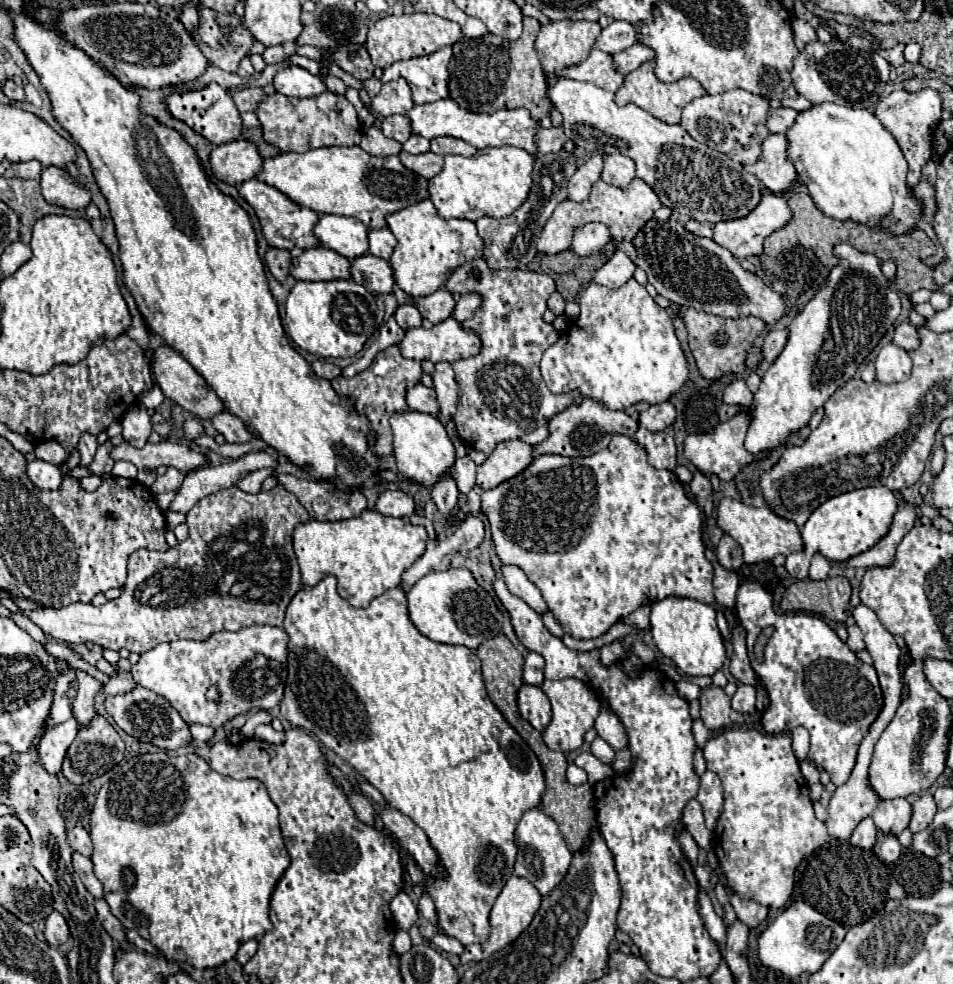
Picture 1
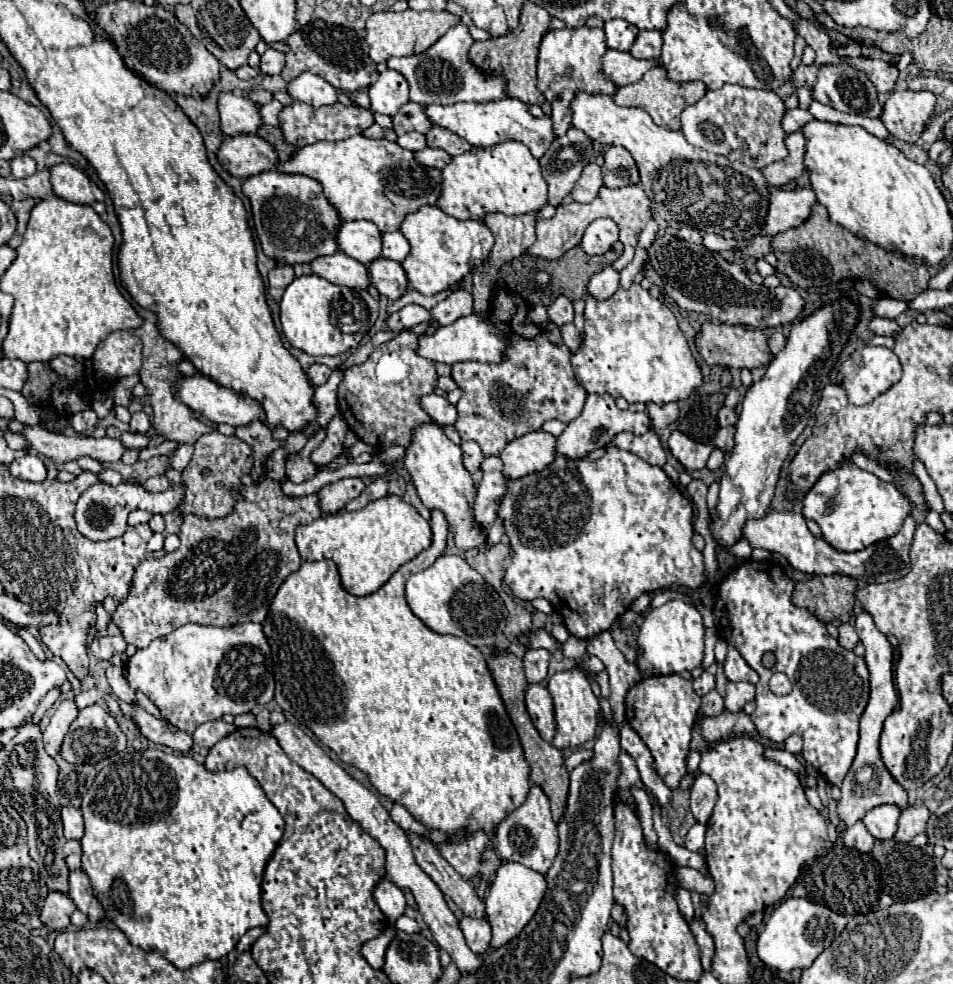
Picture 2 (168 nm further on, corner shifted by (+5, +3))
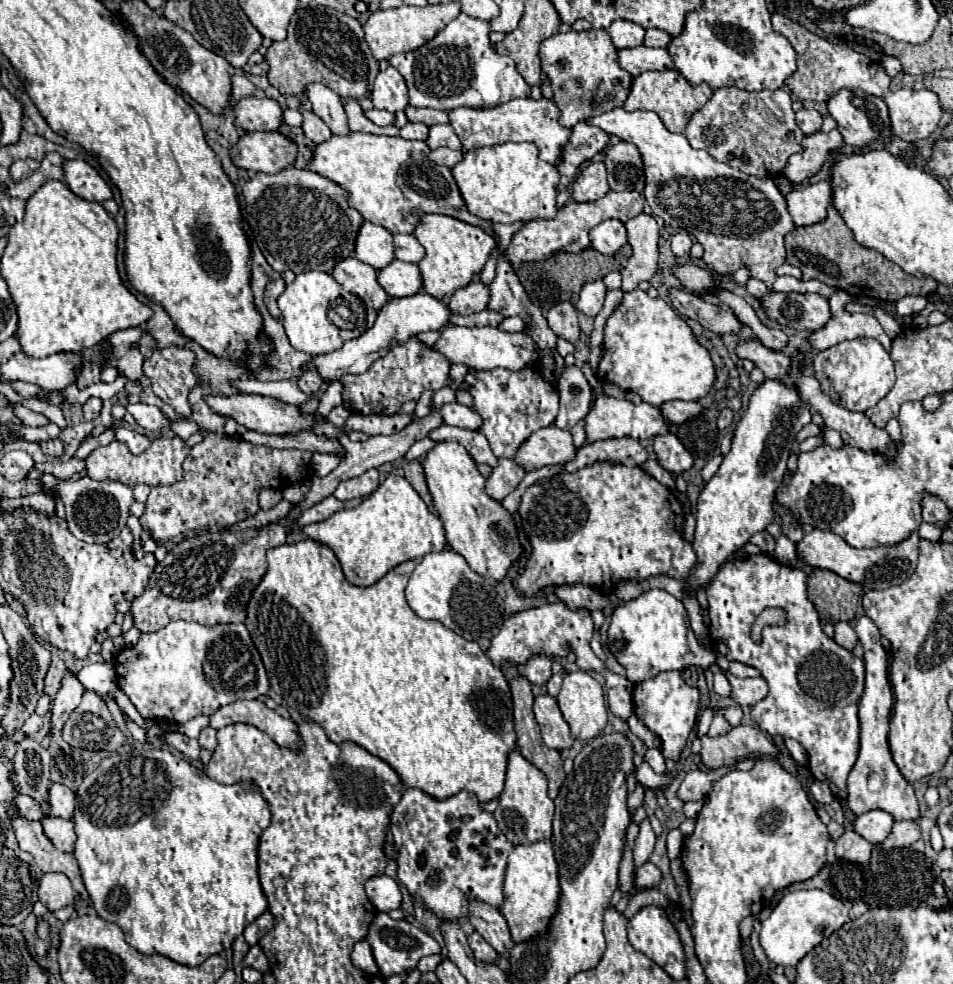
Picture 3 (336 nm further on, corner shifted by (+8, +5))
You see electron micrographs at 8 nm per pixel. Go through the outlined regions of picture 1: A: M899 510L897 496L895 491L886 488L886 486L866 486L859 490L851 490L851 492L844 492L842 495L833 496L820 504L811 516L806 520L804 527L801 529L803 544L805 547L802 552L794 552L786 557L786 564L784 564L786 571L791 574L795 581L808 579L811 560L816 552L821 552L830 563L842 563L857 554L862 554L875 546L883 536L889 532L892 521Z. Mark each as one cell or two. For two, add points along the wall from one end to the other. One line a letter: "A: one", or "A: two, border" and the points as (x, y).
A: one

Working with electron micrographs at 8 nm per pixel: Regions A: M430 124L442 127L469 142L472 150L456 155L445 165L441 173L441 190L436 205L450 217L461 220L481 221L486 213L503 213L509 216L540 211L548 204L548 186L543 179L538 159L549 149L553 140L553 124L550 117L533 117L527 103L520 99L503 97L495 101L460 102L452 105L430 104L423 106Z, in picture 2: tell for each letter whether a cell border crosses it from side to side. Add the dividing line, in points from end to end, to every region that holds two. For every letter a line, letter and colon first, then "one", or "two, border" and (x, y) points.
A: two, border (472, 146), (493, 146), (505, 140), (518, 140), (528, 148), (537, 160)

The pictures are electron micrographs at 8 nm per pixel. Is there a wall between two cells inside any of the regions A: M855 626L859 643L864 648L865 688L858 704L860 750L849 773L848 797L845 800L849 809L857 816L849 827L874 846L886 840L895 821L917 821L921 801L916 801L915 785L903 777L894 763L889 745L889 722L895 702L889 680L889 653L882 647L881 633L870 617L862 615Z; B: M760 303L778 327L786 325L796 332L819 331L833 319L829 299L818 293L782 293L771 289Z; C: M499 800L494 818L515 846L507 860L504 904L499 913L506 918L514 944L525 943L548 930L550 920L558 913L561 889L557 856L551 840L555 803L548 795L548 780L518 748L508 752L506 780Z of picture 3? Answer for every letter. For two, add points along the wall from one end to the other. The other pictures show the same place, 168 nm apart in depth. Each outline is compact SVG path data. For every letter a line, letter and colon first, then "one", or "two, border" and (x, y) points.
A: two, border (856, 815), (877, 808), (885, 810), (895, 820)
B: one
C: two, border (550, 839), (543, 838), (534, 842), (519, 843), (515, 846)

